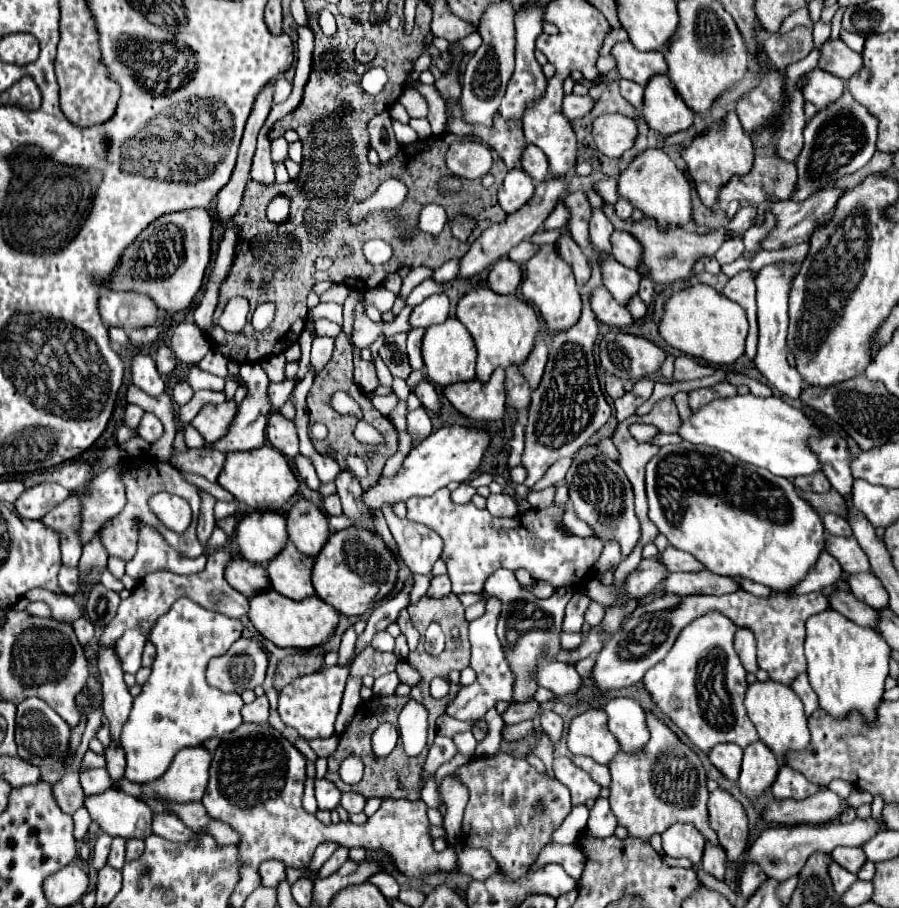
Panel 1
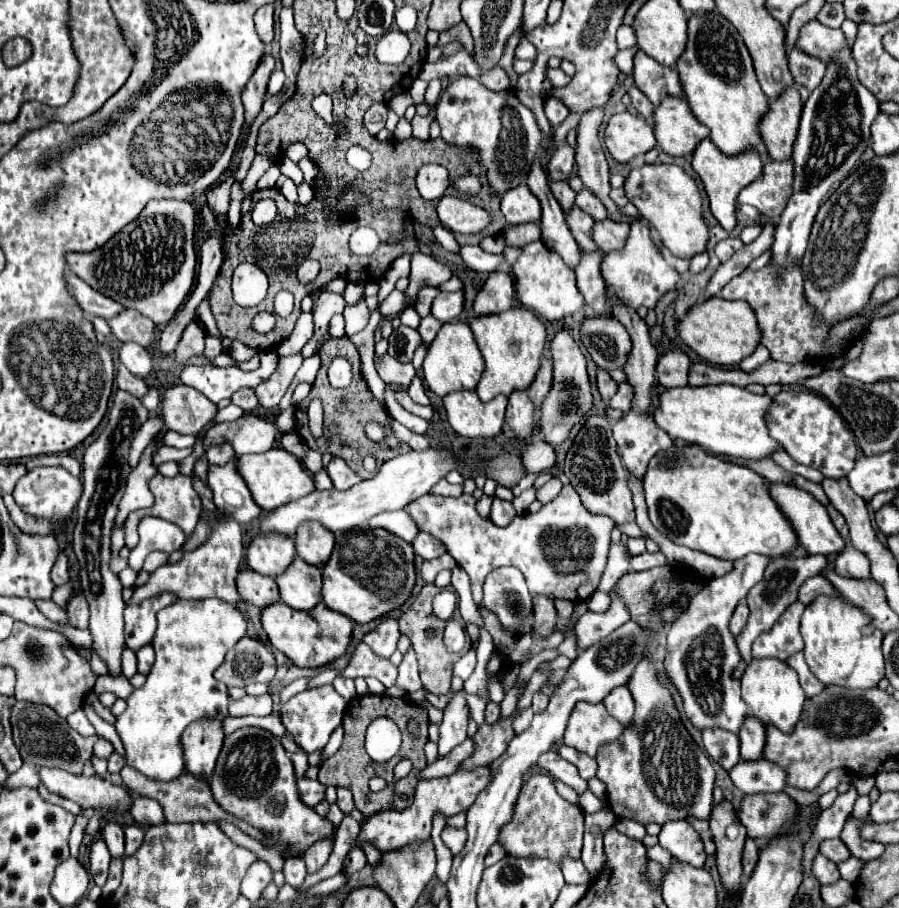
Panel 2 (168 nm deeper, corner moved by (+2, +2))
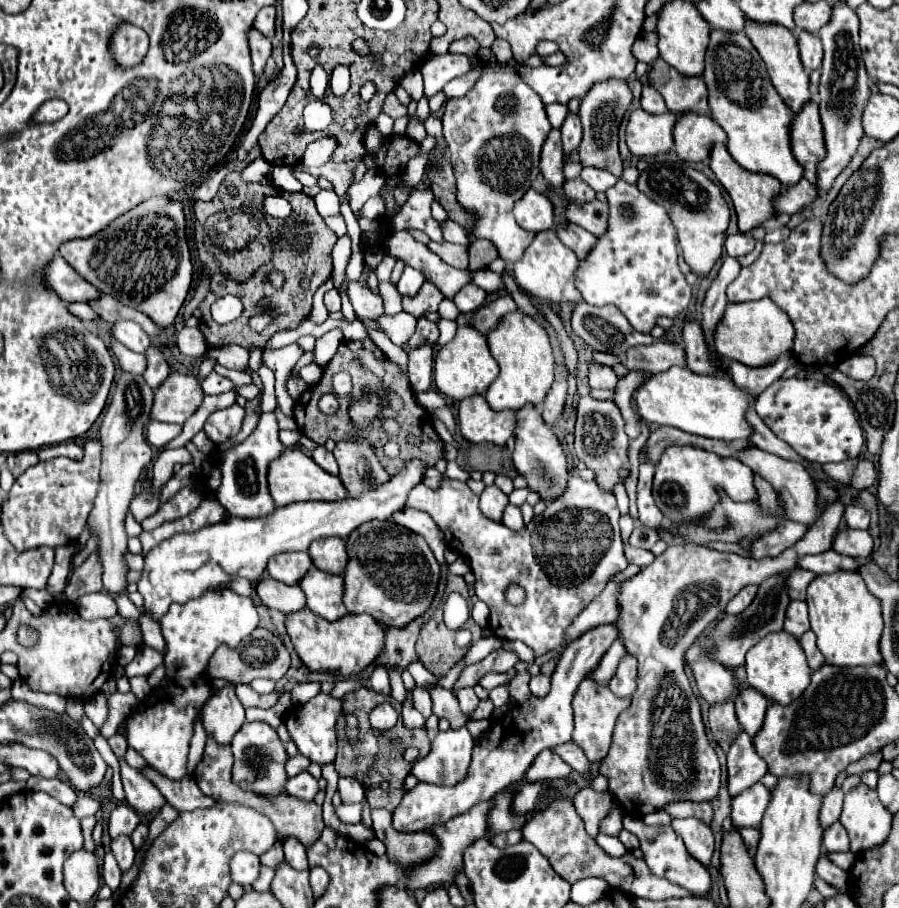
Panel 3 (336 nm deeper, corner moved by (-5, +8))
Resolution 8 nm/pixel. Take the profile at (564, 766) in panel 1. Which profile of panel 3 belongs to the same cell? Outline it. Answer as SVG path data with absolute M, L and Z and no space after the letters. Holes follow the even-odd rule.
M544 750L534 758L532 766L528 768L526 780L538 782L538 780L550 780L550 778L566 778L570 772L572 772L572 768L566 766L564 760L560 760L550 750Z

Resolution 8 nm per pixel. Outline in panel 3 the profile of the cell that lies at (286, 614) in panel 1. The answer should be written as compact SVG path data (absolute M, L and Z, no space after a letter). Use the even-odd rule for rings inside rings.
M304 608L288 616L286 628L296 648L296 654L312 672L326 672L326 674L344 676L344 678L356 676L366 666L370 666L382 652L384 640L386 640L384 626L380 626L368 614L358 614L358 616L348 614L336 622L328 622L320 618L318 614L312 614L308 608Z

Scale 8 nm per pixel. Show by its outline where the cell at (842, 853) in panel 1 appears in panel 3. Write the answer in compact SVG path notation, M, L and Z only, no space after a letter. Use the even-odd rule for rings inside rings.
M834 822L832 826L828 826L824 830L822 846L826 850L830 850L830 852L846 852L846 850L850 850L848 834L846 834L846 830L844 830L844 826L840 822Z

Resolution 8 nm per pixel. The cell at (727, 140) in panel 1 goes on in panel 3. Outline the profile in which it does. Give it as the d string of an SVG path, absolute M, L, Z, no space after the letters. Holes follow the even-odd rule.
M716 144L712 148L710 168L712 168L712 172L718 178L718 182L726 188L726 192L730 194L730 198L734 202L734 208L736 208L736 214L738 214L740 232L748 232L748 230L760 226L762 222L766 222L768 218L776 216L776 210L774 210L772 202L774 202L776 194L780 194L780 190L782 190L782 186L780 186L780 182L776 182L776 178L764 176L764 174L752 174L748 170L742 170L742 166L728 154L724 144Z

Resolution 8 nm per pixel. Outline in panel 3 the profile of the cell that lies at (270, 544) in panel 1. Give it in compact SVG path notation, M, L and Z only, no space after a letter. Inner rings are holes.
M290 552L290 554L278 554L270 558L268 562L268 574L282 582L282 584L298 584L304 574L308 574L312 568L312 558L308 552Z

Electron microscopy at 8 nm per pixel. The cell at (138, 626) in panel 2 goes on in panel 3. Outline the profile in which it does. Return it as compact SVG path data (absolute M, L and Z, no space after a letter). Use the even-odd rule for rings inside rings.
M412 460L390 482L372 492L364 492L360 498L348 496L338 502L294 502L284 508L276 508L270 516L264 518L230 516L228 520L206 526L204 530L196 530L192 534L176 534L144 554L144 568L138 580L138 590L144 596L144 606L150 614L162 618L172 602L184 604L192 598L200 598L206 592L220 592L236 578L258 582L266 570L268 560L276 554L308 550L310 542L322 536L346 538L360 524L374 518L388 520L390 514L406 506L408 492L412 486L420 484L422 474L422 462Z

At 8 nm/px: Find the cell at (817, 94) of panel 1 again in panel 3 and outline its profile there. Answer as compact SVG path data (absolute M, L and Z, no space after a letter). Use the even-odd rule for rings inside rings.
M798 32L798 46L800 46L800 58L806 68L806 72L818 70L822 66L822 42L820 36L814 32Z

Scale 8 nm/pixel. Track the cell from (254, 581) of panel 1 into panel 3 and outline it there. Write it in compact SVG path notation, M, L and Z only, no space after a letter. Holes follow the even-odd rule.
M264 578L258 582L256 592L262 600L264 606L278 610L282 614L294 614L298 610L302 610L306 606L306 598L304 592L300 590L300 586L288 586L288 584L280 584L272 578Z

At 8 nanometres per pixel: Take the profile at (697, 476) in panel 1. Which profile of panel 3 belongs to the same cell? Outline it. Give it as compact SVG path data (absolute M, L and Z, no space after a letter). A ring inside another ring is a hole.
M668 446L664 450L656 474L654 474L654 500L660 512L670 522L690 522L710 514L718 502L716 488L726 488L726 494L732 500L748 502L758 496L752 484L752 470L742 464L738 458L720 458L714 452L706 452L694 446Z

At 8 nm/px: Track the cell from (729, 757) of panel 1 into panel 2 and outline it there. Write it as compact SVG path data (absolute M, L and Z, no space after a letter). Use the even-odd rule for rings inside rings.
M705 730L703 734L703 744L707 754L727 772L733 768L733 764L737 764L741 760L739 756L739 738L727 730Z

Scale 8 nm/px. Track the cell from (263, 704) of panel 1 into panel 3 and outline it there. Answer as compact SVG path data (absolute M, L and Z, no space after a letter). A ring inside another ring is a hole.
M238 684L236 686L236 694L240 698L240 702L244 704L244 708L250 708L250 706L256 706L256 708L272 708L276 702L278 702L278 694L272 692L272 694L258 694L254 692L250 686L246 684Z

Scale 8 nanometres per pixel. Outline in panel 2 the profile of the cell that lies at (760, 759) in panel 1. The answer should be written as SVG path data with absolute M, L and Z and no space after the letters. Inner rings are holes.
M749 716L743 726L741 726L741 732L739 732L739 740L741 740L741 758L743 760L761 760L763 758L763 750L765 750L765 728L763 724Z

